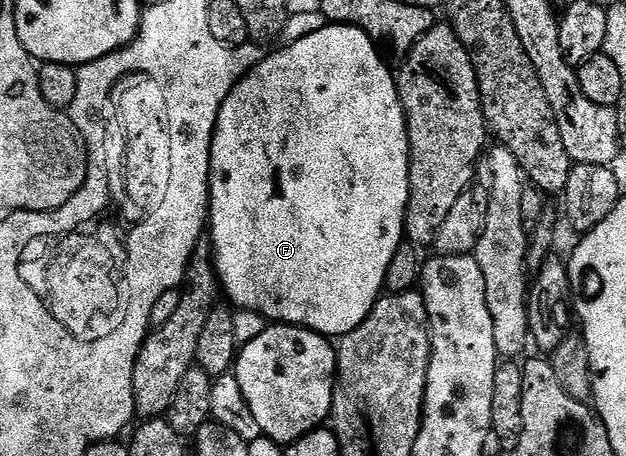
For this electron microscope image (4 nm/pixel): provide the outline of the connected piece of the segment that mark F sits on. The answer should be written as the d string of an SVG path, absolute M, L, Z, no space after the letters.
M328 23L328 24L327 24L327 25L326 25L326 26L325 26L325 27L324 27L324 28L323 28L323 29L322 29L322 30L321 30L321 31L313 31L313 35L305 35L305 36L304 36L304 37L302 37L302 38L301 38L301 39L297 39L297 40L296 40L296 41L292 41L292 42L290 42L290 43L287 43L287 44L284 44L284 45L283 45L283 46L282 46L282 47L283 47L283 48L284 48L284 49L279 49L279 50L277 50L277 51L276 51L276 53L271 53L271 54L269 54L269 55L268 55L268 57L267 57L267 58L265 58L265 59L264 59L264 61L263 61L263 62L261 62L261 63L260 63L260 65L259 65L259 66L257 66L257 67L256 67L256 69L251 69L251 68L248 68L248 69L247 69L247 70L246 70L246 72L244 72L244 74L243 74L243 77L242 77L242 78L241 78L241 80L239 80L239 81L238 81L238 82L237 82L237 83L236 83L236 84L235 84L235 86L234 86L234 87L233 87L233 91L232 91L232 92L231 92L231 93L230 93L230 94L229 94L229 95L228 95L228 97L227 97L227 98L226 98L226 99L225 99L225 103L224 103L224 104L223 104L223 106L222 106L222 107L221 107L221 111L220 111L220 112L219 112L219 114L218 114L218 115L217 115L217 123L216 123L216 124L215 124L215 134L214 134L214 135L213 135L213 139L212 139L212 140L211 140L211 204L210 204L210 206L209 206L209 240L210 240L210 242L211 242L211 247L212 247L212 250L213 250L213 256L214 256L214 258L215 258L215 271L216 271L216 274L217 274L217 276L218 276L218 278L219 278L219 284L220 284L220 286L221 286L221 289L222 289L222 292L223 292L223 293L224 293L224 294L225 294L225 297L228 297L228 299L229 299L229 300L231 300L231 301L232 301L232 302L231 302L231 301L229 301L229 300L227 300L227 301L228 301L228 302L230 302L230 304L231 304L231 305L232 305L232 306L235 306L235 307L238 307L238 308L239 308L239 309L248 309L248 310L249 310L249 311L253 311L253 312L254 312L254 313L260 313L260 314L261 314L261 316L263 316L263 317L266 317L266 318L267 318L267 320L268 320L268 322L271 322L271 323L282 323L282 324L284 324L284 325L297 325L297 326L299 326L299 328L301 328L301 329L312 329L312 330L313 330L313 331L314 331L314 333L319 333L319 334L320 334L320 335L321 335L321 336L322 336L322 337L326 337L326 338L328 338L328 339L338 339L338 338L340 338L340 337L343 337L343 336L344 336L344 335L345 335L345 334L347 334L347 333L352 333L352 331L353 331L353 330L354 330L354 329L355 329L355 328L356 328L356 327L357 327L357 326L359 326L359 325L360 325L360 324L361 324L361 323L362 323L362 321L364 321L364 320L365 320L365 319L366 319L366 318L367 318L367 316L368 316L368 315L370 315L370 313L371 313L371 308L372 308L372 307L373 307L373 306L375 306L375 303L376 303L376 301L378 301L378 300L379 300L379 298L380 298L380 296L381 296L381 294L382 294L382 293L383 293L383 292L384 292L384 289L385 289L385 271L389 271L389 263L393 263L393 255L394 255L394 254L395 254L395 253L396 253L396 252L397 252L397 251L398 251L398 249L399 249L399 246L400 246L400 245L402 245L402 244L404 244L404 241L405 241L405 234L404 234L404 232L403 232L403 221L404 221L404 219L405 219L405 218L406 218L406 217L407 217L407 204L408 204L408 203L409 203L409 139L408 139L408 138L407 138L407 120L406 120L406 119L405 119L405 115L404 115L404 114L403 114L403 108L402 108L402 107L401 107L401 99L400 99L400 98L399 98L399 87L398 87L398 84L397 84L397 77L396 77L396 74L395 74L395 73L394 73L394 72L392 72L392 70L391 70L391 73L390 73L390 71L389 71L389 70L387 70L387 65L386 65L386 63L387 63L387 64L388 64L388 62L387 62L387 61L386 61L386 60L385 60L385 57L384 57L384 54L382 54L382 53L380 53L380 52L379 52L379 46L378 46L378 45L376 45L376 44L375 44L375 42L374 42L374 41L372 41L372 39L371 39L371 36L370 36L370 35L369 35L369 34L367 34L367 33L366 33L366 32L365 32L365 31L361 31L361 30L360 30L360 29L358 29L358 28L357 28L357 27L353 27L353 26L352 26L352 25L336 25L336 24L334 24L334 23Z

